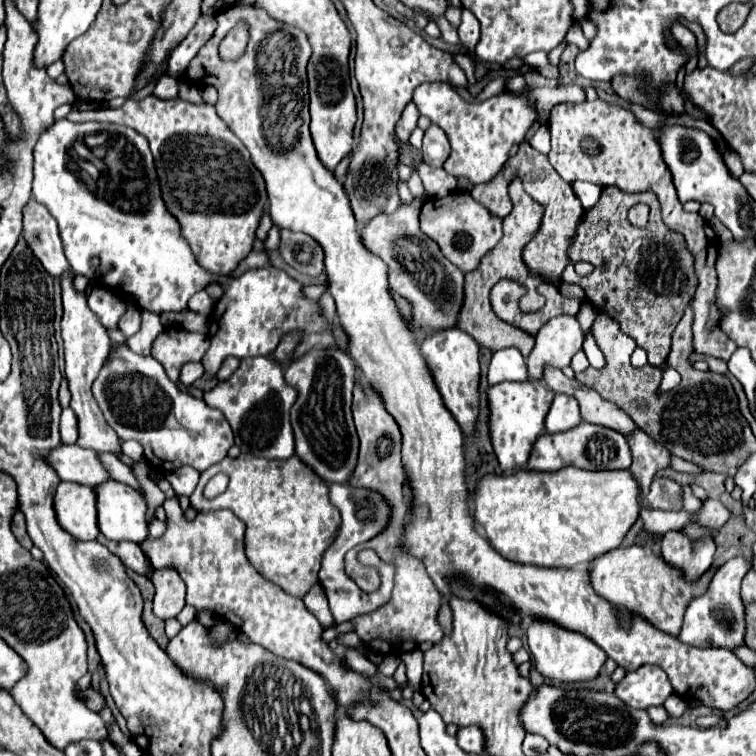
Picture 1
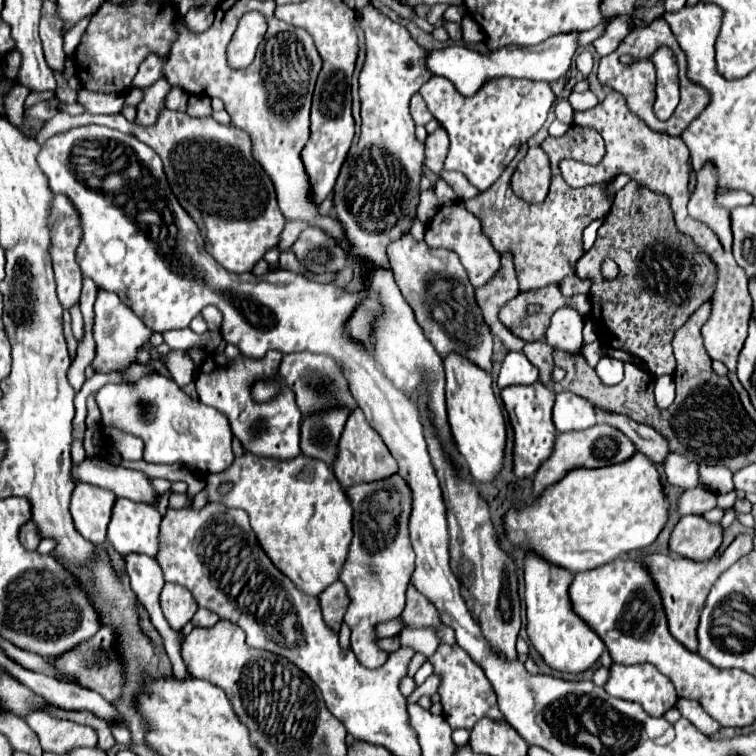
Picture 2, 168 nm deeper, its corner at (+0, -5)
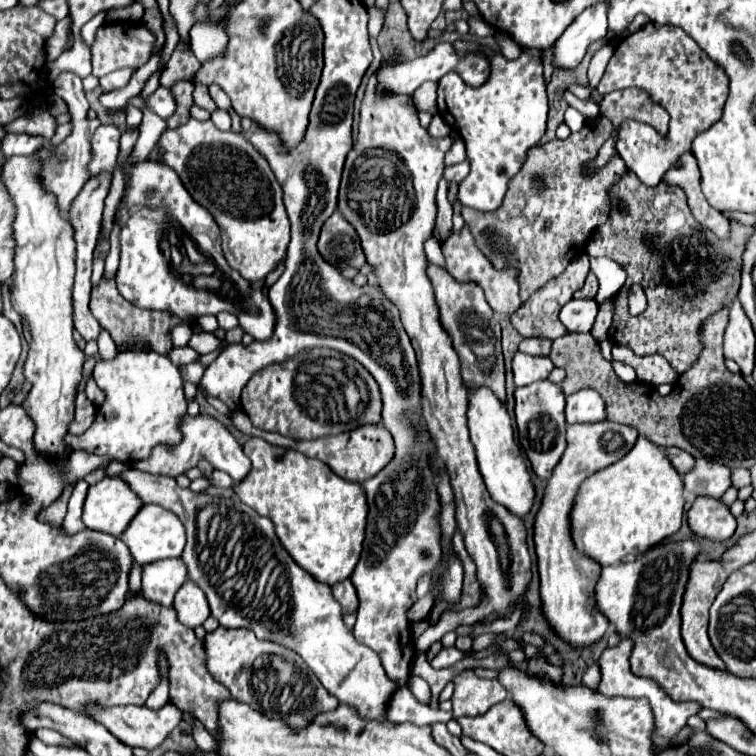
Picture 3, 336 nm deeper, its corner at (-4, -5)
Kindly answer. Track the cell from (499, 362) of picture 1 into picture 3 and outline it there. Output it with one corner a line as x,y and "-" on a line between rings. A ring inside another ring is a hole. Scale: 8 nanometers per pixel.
516,352
512,360
512,372
514,372
514,382
516,386
528,386
536,380
544,380
550,376
554,364
548,356
530,356

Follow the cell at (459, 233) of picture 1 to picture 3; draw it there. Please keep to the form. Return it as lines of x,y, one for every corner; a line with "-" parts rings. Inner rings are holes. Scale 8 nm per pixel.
464,226
460,234
452,234
452,236
444,242
442,252
444,252
444,258
446,258
446,270
454,276
454,280
478,284
478,286
484,290
486,300
488,300
488,304
492,306
492,310
494,310
496,314
500,314
500,316
512,316
512,314
522,306
522,300
520,300
520,296
518,296
516,270
514,270
514,268
496,270
496,268
488,262
488,258
478,250
478,246
474,244
472,234
468,232
468,226

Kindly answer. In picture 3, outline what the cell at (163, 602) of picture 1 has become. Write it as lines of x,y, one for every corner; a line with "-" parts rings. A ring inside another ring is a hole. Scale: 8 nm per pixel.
188,580
178,590
174,608
178,610
178,620
188,628
200,626
210,616
210,606
208,606
206,596
196,584
192,584
192,580

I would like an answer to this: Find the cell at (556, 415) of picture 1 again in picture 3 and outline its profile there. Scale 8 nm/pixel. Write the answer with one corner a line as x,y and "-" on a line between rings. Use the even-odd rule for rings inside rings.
578,390
566,398
566,422
602,422
604,414
604,400
596,390

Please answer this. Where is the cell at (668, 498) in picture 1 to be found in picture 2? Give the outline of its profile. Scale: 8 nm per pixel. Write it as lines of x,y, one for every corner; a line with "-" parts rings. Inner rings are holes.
698,486
682,492
682,496
678,498
676,510
680,516
688,516
688,514
702,514
714,506
716,506
716,494
708,488

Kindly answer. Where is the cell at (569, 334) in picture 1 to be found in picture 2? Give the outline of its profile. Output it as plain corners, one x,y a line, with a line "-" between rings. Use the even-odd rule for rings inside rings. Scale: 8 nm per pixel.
564,306
552,316
552,324
546,332
546,344
556,350
564,350
568,354
580,352
582,326
584,326
584,318
574,308

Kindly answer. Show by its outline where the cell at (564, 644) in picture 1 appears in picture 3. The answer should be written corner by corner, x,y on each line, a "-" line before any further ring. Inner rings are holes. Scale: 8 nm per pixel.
602,420
594,424
572,424
568,426
568,448
554,468
552,478
548,480
542,506
536,514
534,524
534,542
538,554
538,572
540,572
540,594
542,608
552,628
560,638
570,642
574,648
584,648
598,642
608,630
608,618
596,608
594,586
600,578
600,564
588,560
574,544
570,532
570,510
574,498
580,490
580,484
594,472
618,462
636,442
638,432
632,426

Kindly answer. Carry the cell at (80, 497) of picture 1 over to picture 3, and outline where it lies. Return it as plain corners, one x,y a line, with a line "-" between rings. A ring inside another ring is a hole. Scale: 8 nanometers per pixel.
120,476
104,478
90,486
82,520
90,530
120,536
142,506
140,496

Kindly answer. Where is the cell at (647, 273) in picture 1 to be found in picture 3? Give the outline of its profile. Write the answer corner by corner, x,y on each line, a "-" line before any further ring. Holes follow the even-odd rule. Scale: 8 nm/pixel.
630,170
624,172
624,176
620,176
620,180
616,182
616,188
612,188
610,194
614,198
612,198
608,222
604,222
600,228
596,228
596,232
592,232
592,236
586,244
588,256
608,256
608,258
620,262
628,270
628,280
626,280
624,288
616,294
616,314
614,314
614,322
610,328
610,338
616,344
632,348
638,356
662,354
674,366
674,370
678,374
682,374
698,360
698,354
702,348
700,324
704,324
704,320
708,316
716,314
716,310
732,304
732,300
738,298
742,254
744,254
748,236
752,236
752,228
746,228
746,226
738,224
736,220
730,220
730,236
728,236
728,240
720,240
714,236
712,230
704,228
702,224
698,224
694,220
682,188
670,186
670,184
658,184
654,188
644,186
638,180
638,176
-
664,192
672,200
672,204
668,204
668,208
658,210
658,208
654,208
654,198
-
624,198
630,208
628,216
622,216
622,212
616,204
618,200
624,200
-
632,284
640,284
648,298
648,308
640,316
630,316
630,312
628,312
628,290

